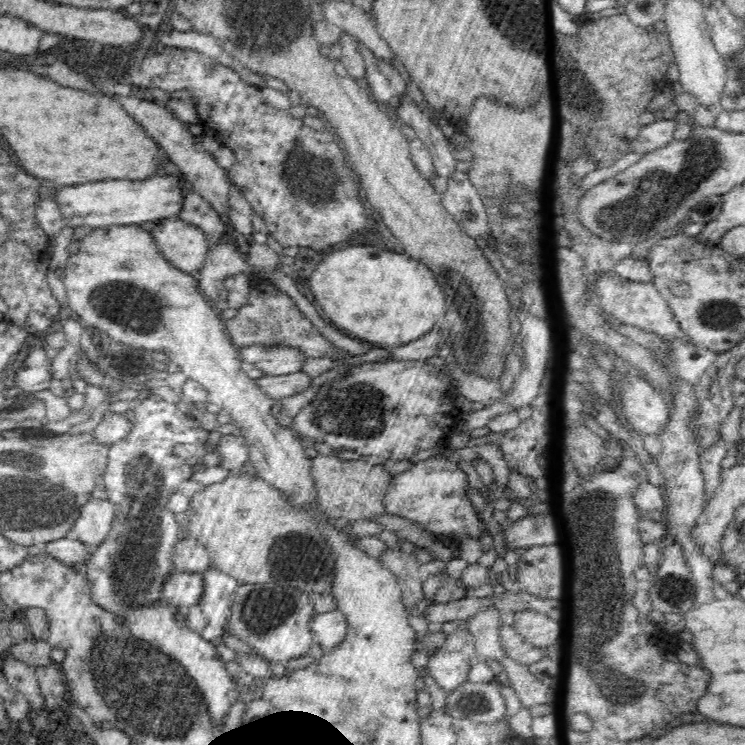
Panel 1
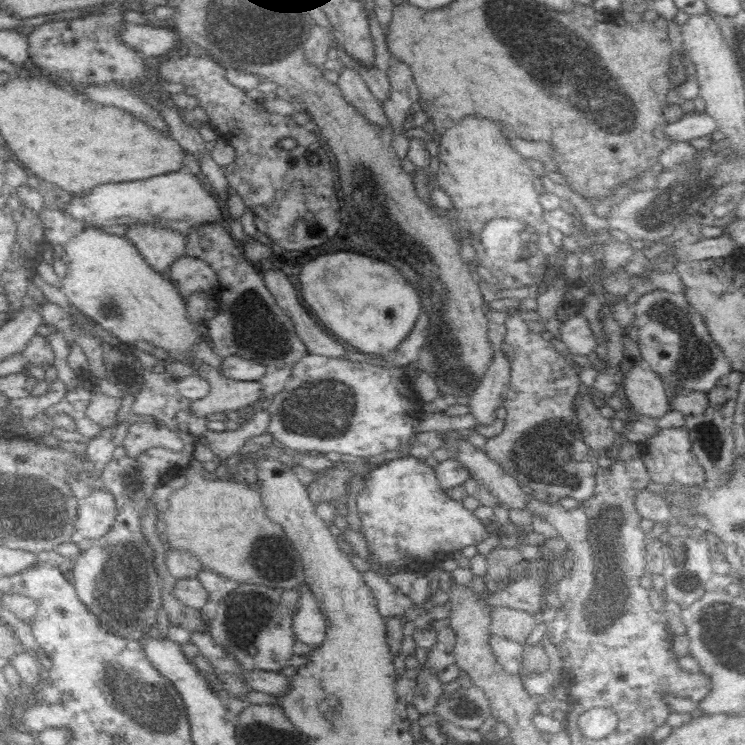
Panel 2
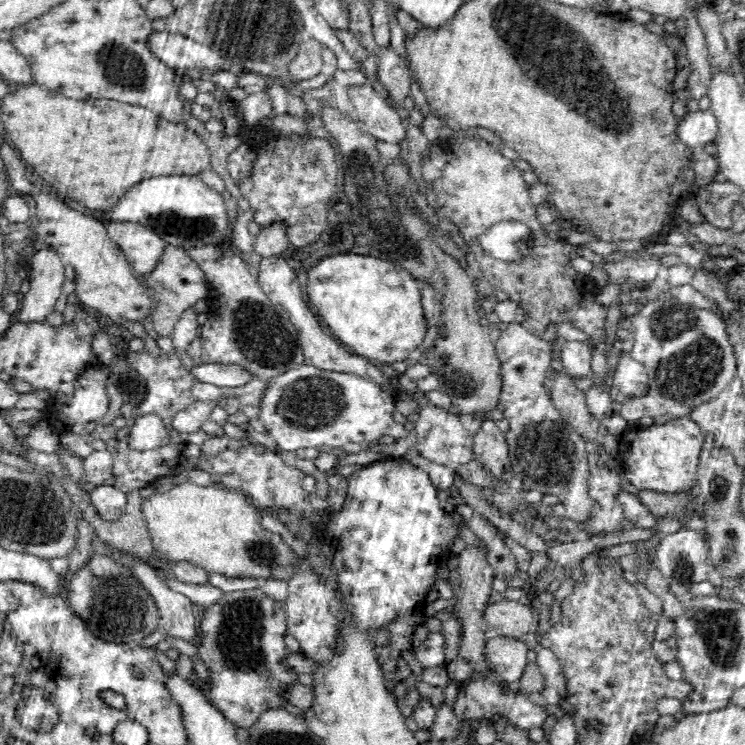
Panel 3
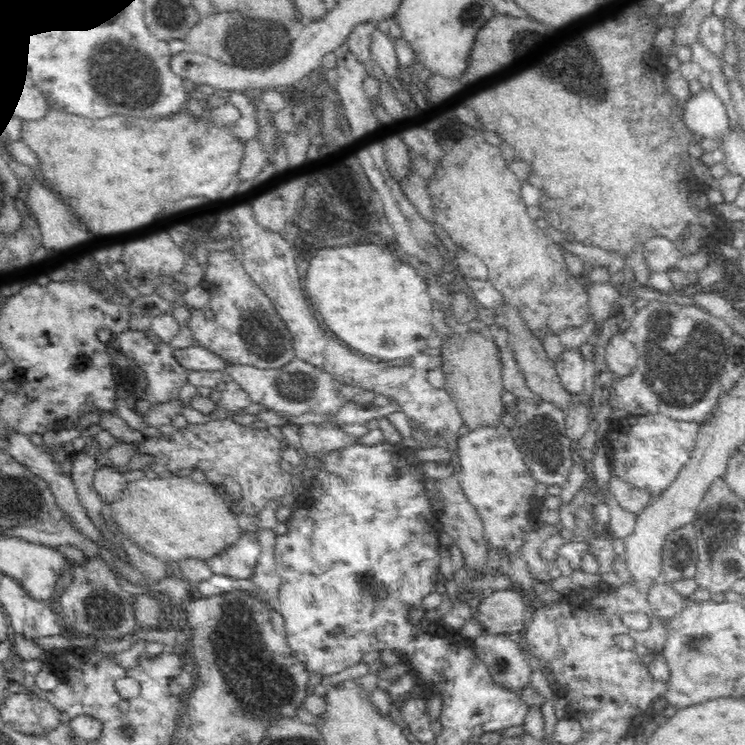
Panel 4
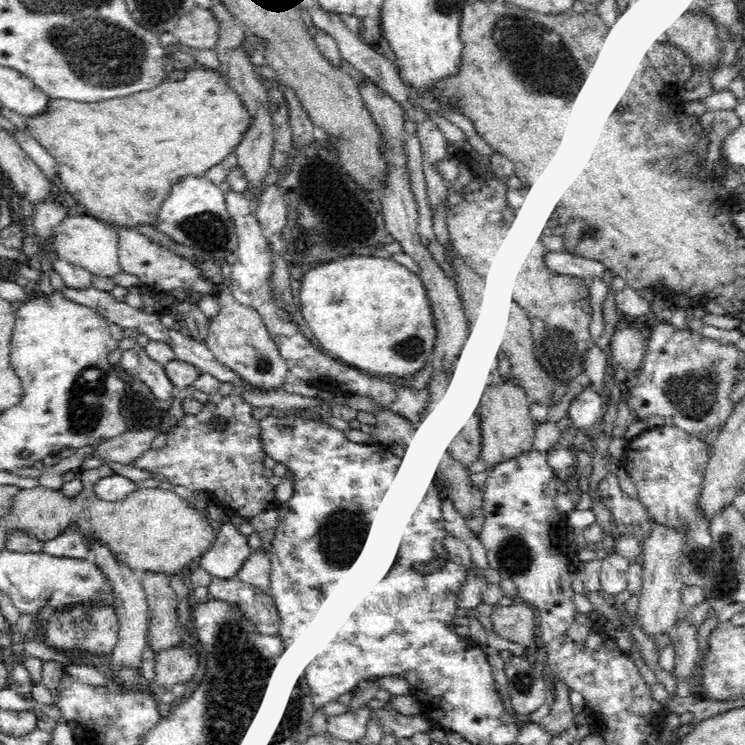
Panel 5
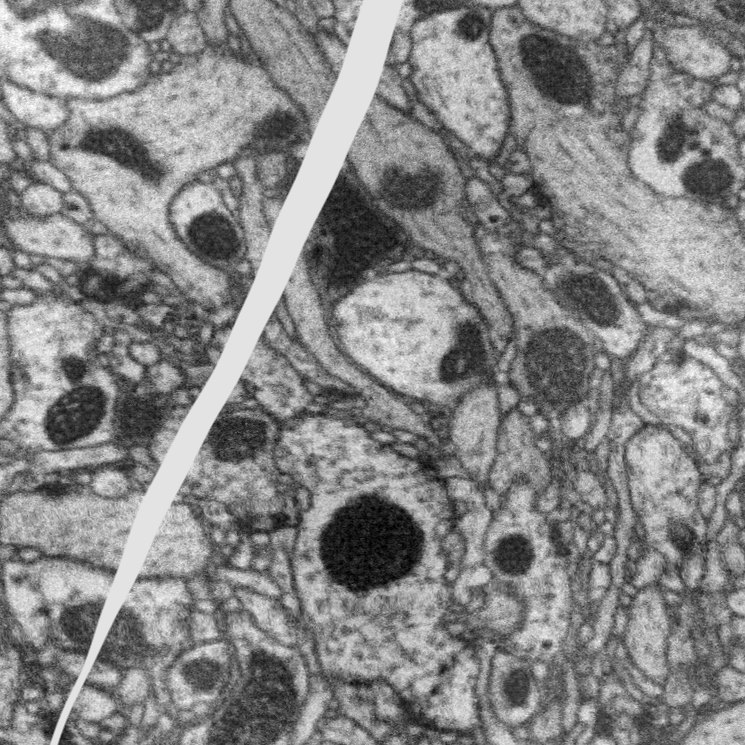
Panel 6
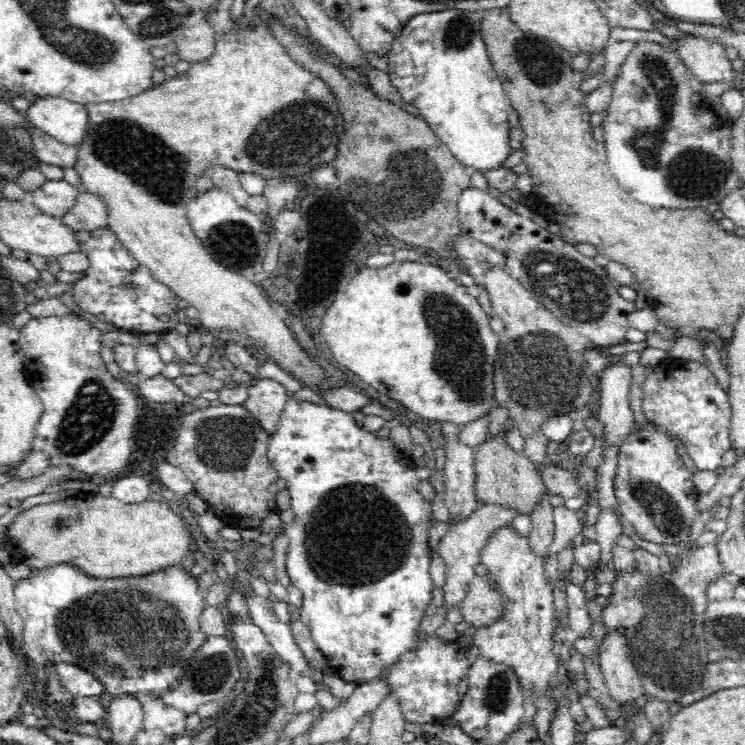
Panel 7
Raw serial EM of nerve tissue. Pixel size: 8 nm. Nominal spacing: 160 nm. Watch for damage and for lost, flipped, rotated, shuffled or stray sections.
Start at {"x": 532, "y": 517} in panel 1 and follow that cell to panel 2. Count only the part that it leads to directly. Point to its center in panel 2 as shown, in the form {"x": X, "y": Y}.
{"x": 408, "y": 520}

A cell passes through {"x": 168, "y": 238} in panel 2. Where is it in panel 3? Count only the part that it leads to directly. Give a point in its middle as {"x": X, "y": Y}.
{"x": 144, "y": 248}

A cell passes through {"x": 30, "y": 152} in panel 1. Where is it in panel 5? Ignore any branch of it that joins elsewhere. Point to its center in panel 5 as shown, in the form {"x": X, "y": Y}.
{"x": 120, "y": 158}

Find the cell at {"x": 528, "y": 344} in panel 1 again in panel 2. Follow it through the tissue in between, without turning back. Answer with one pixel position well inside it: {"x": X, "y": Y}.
{"x": 490, "y": 396}

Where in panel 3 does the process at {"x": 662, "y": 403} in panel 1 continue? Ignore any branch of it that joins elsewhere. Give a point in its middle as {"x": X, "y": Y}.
{"x": 630, "y": 377}

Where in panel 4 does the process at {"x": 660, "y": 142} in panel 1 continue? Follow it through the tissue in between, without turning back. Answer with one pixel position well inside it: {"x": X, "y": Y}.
{"x": 705, "y": 115}

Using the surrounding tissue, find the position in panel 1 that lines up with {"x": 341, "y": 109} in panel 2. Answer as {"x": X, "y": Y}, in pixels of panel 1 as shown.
{"x": 351, "y": 109}

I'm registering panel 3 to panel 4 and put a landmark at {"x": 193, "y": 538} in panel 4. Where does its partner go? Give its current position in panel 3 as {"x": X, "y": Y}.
{"x": 198, "y": 548}

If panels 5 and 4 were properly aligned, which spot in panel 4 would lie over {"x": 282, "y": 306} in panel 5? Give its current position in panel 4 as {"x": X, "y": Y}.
{"x": 292, "y": 301}

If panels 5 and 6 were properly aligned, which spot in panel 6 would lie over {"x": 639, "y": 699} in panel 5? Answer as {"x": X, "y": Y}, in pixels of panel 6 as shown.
{"x": 640, "y": 697}

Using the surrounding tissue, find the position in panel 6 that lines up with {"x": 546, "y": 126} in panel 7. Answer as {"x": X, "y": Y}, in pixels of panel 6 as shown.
{"x": 556, "y": 130}

